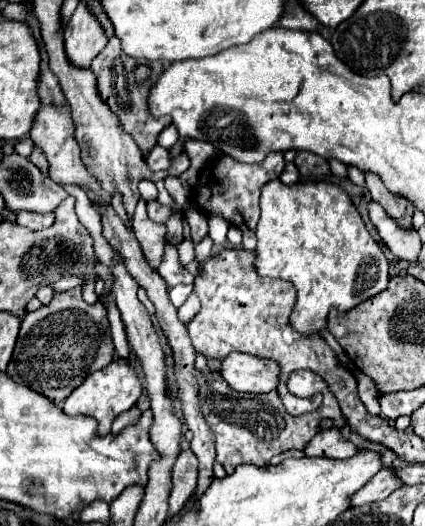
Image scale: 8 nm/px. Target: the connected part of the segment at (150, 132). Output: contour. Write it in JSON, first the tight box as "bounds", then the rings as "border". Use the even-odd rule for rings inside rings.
{"bounds":[90,36,172,156],"border":[[[112,36],[108,40],[108,46],[92,60],[90,68],[92,68],[92,72],[98,78],[98,92],[100,92],[100,96],[108,102],[112,112],[116,112],[120,116],[124,132],[128,132],[134,138],[134,142],[142,150],[142,156],[146,156],[146,152],[156,144],[156,138],[158,138],[160,130],[166,128],[172,120],[170,120],[170,116],[162,116],[162,118],[150,116],[150,110],[148,110],[148,94],[150,94],[150,86],[148,84],[150,84],[150,80],[146,84],[142,84],[142,88],[138,88],[134,84],[132,68],[136,64],[138,64],[138,60],[126,56],[122,52],[122,48],[120,48],[120,40],[116,36]]]}

